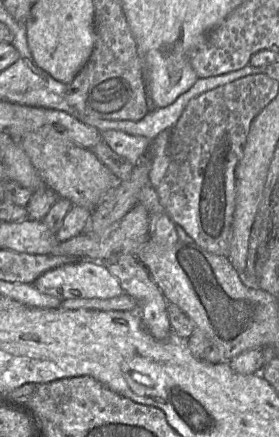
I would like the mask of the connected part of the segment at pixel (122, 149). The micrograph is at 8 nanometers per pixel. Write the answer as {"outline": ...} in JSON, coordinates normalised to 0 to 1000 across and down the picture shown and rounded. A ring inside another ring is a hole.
{"outline":[[[423,297],[373,300],[366,314],[401,343],[480,380],[523,355],[545,323],[513,311],[466,309]]]}

